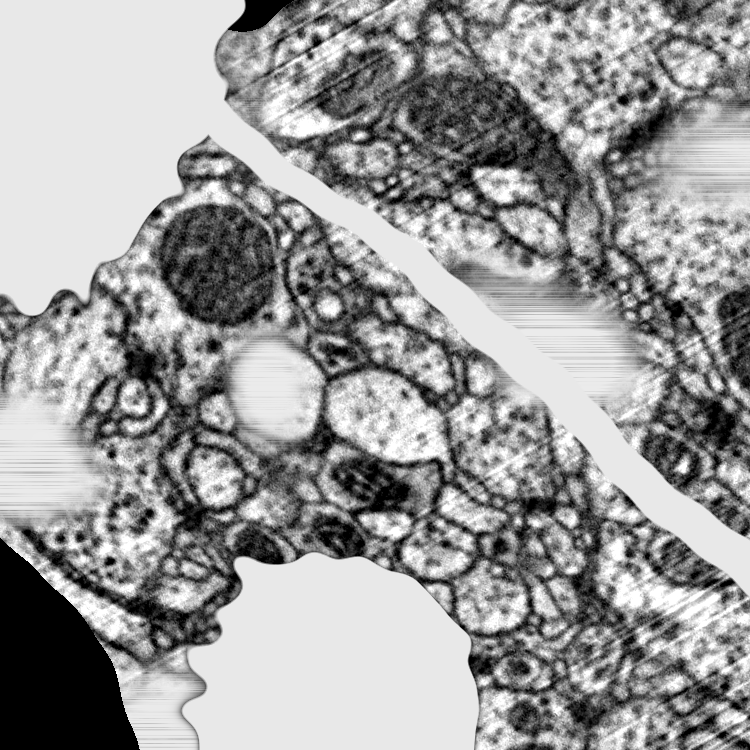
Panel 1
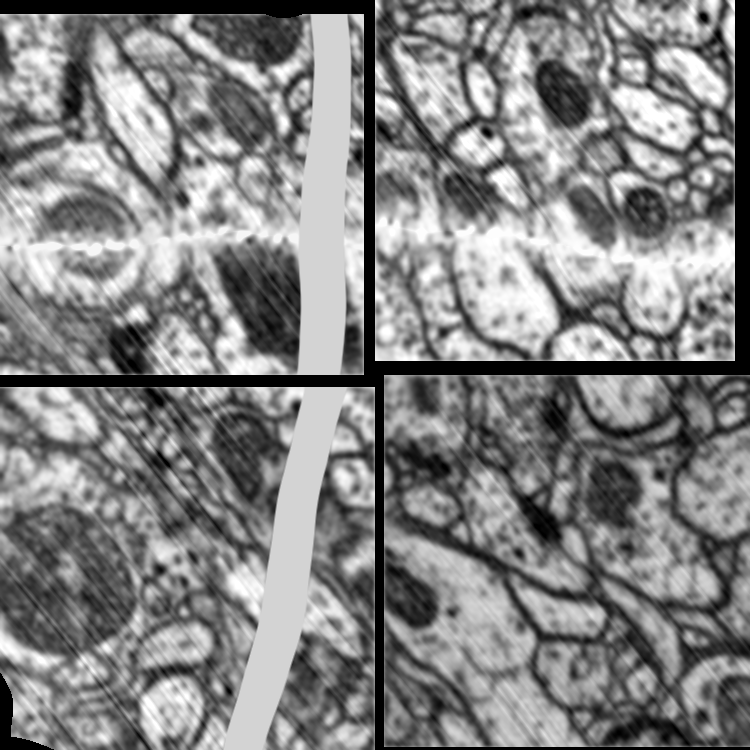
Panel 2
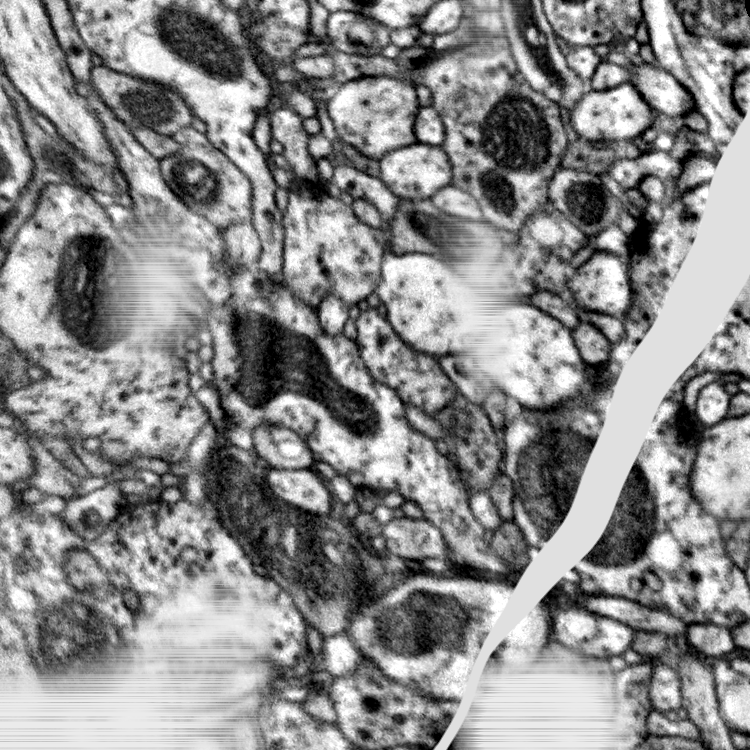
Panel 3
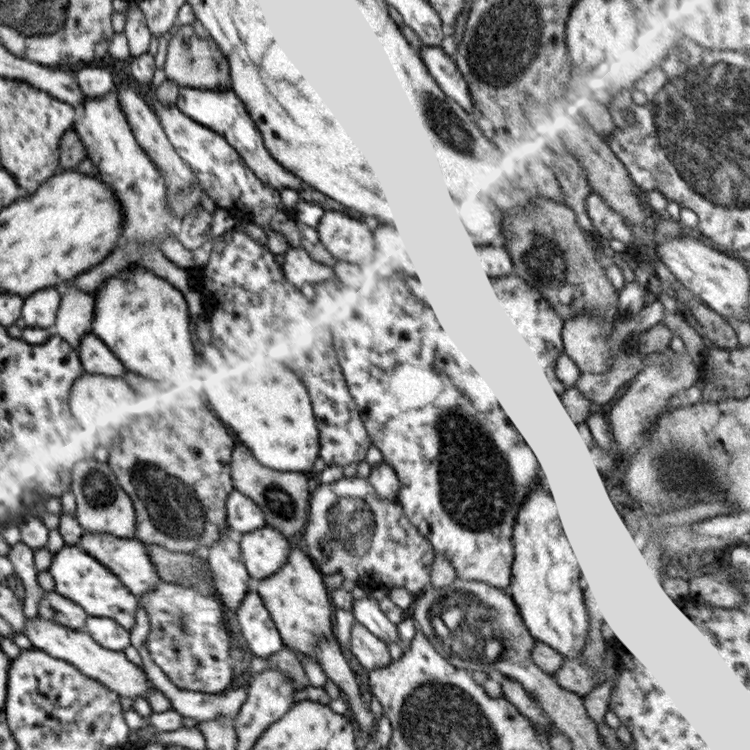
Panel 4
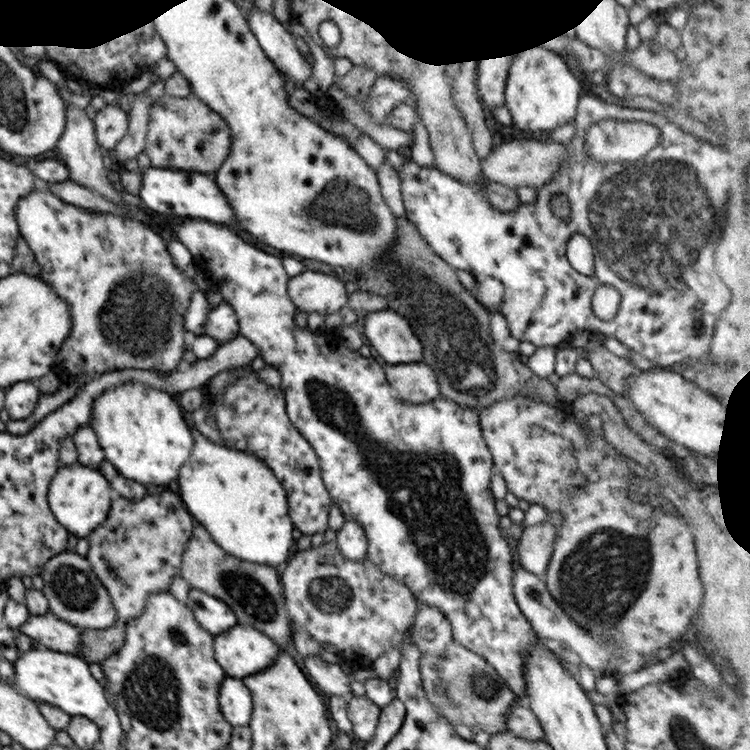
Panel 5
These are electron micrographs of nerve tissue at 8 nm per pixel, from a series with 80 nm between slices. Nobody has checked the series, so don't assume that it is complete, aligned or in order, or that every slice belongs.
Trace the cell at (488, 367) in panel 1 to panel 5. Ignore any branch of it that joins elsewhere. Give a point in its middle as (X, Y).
(351, 539)

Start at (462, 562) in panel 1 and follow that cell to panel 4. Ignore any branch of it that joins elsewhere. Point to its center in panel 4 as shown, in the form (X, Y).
(264, 552)

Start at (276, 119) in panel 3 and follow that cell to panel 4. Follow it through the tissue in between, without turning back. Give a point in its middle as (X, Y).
(371, 653)

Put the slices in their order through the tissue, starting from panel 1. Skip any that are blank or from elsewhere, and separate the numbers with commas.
1, 3, 5, 2, 4

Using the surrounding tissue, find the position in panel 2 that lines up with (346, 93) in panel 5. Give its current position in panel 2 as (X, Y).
(417, 711)

